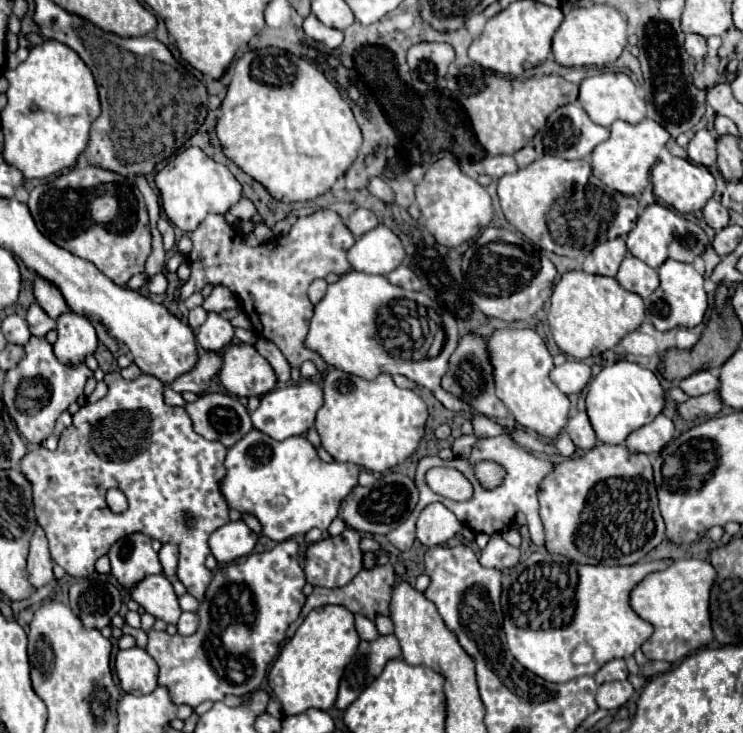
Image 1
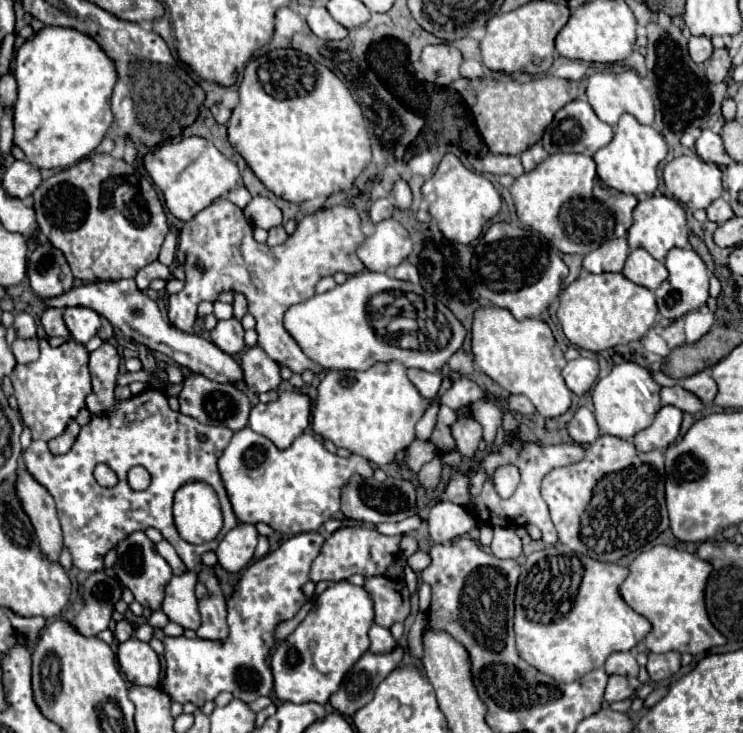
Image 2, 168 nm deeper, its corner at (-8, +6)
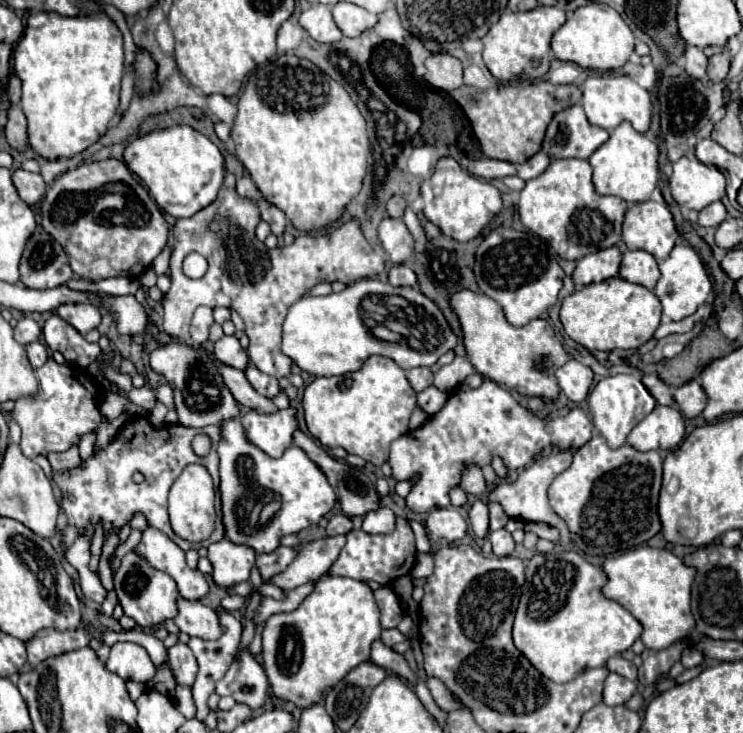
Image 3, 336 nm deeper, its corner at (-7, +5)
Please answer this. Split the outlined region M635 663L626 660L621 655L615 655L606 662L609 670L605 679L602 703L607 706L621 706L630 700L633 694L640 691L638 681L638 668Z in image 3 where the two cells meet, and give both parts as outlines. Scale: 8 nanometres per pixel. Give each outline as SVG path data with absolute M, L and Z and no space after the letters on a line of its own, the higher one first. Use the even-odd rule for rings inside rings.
M615 655L606 662L606 668L610 673L617 673L633 682L638 681L638 668L635 666L633 661L626 660L621 655Z
M610 673L605 679L602 703L607 706L621 706L630 700L633 694L640 691L638 682L628 680L617 673Z

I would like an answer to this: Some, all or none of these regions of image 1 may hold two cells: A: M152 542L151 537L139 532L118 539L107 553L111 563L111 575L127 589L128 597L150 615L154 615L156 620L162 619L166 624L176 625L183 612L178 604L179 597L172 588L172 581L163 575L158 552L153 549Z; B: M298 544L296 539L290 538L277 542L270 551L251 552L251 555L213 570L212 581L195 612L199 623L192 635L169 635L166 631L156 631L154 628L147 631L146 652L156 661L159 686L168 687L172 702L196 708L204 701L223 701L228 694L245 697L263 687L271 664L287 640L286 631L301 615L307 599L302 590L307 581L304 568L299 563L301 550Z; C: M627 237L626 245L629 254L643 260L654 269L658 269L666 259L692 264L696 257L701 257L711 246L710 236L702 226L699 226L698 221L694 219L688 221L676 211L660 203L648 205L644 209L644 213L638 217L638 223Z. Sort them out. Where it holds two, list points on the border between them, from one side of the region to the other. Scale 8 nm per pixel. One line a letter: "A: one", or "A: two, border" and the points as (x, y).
A: two, border (162, 573), (147, 574), (127, 591)
B: one
C: one

